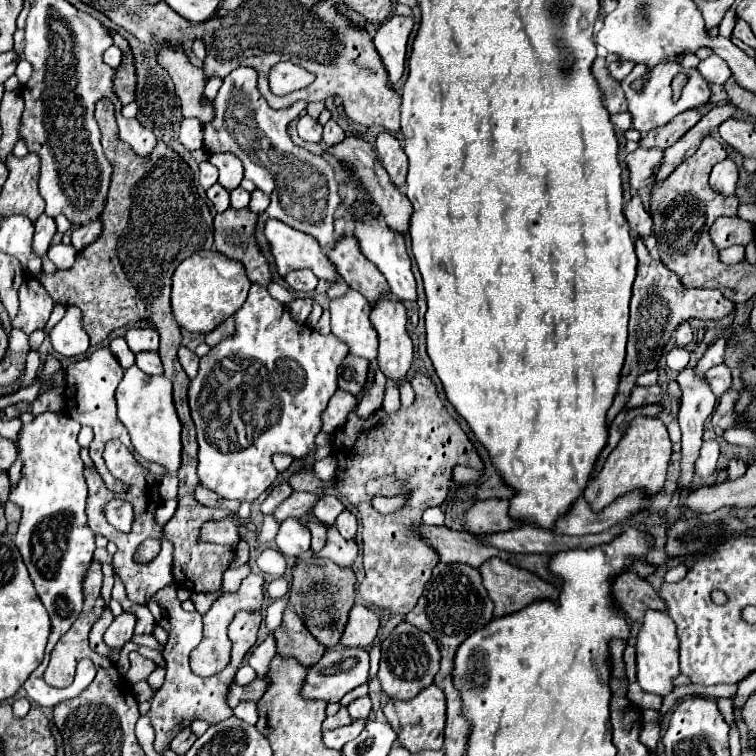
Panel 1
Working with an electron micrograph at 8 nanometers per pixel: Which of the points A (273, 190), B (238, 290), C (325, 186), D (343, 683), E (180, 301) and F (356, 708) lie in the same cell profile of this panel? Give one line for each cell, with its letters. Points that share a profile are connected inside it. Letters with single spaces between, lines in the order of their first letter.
A C
B E
D
F

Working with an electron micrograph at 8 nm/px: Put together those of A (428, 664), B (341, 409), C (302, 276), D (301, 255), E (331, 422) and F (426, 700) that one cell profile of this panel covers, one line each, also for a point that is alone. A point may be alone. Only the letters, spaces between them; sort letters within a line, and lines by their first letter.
A
B E
C
D
F

